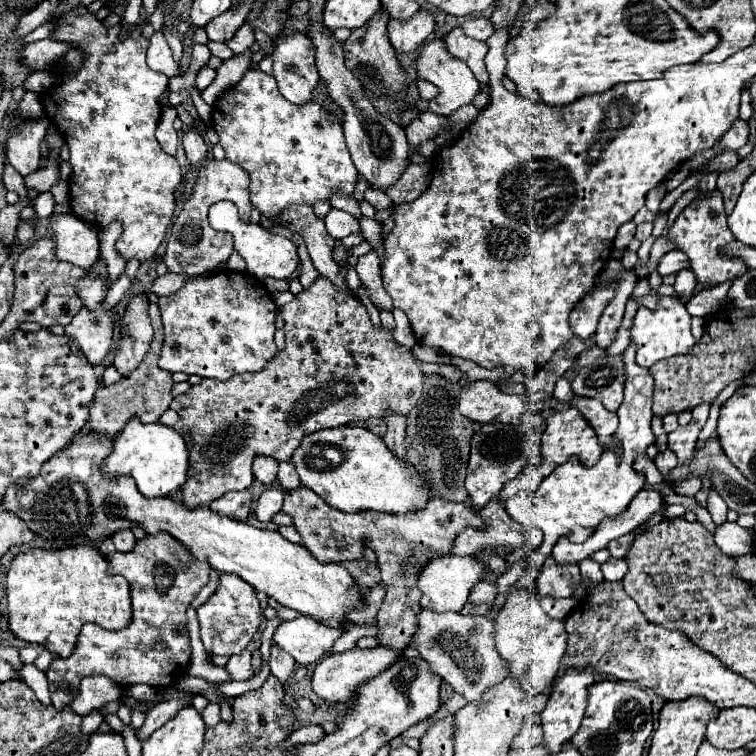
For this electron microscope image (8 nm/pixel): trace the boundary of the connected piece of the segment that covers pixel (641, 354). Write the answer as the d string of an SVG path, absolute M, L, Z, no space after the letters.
M658 296L658 306L654 310L646 306L638 308L630 326L630 340L636 344L636 362L642 368L650 368L658 360L688 354L696 342L690 330L690 318L692 316L688 314L686 304L676 296Z

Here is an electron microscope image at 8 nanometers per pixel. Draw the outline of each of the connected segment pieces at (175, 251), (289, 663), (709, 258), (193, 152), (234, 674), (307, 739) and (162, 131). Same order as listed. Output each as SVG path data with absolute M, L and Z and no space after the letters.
M212 160L208 166L200 168L198 172L198 180L194 186L192 196L186 200L182 212L178 214L172 232L170 232L170 240L168 240L168 248L166 248L166 266L170 268L170 272L176 274L202 274L206 270L210 270L212 266L218 266L222 262L228 260L228 256L232 254L232 250L212 250L212 228L208 224L208 208L214 202L220 200L230 200L234 202L238 209L239 217L248 222L251 210L253 208L250 198L248 198L248 172L242 170L242 166L232 164L228 160Z
M272 644L272 654L270 654L270 672L280 680L288 680L288 676L294 672L294 658L284 652L280 646L274 646Z
M712 190L712 192L706 192L704 196L694 198L680 212L680 216L674 220L674 224L666 230L666 238L670 242L674 242L676 248L688 256L690 268L694 270L694 274L700 282L720 284L720 282L726 282L728 278L738 278L740 274L746 272L746 264L740 258L724 254L724 246L734 244L736 238L726 224L726 210L724 210L720 190Z
M190 128L184 134L182 144L184 144L184 150L186 150L186 156L188 156L188 162L190 164L200 164L202 160L206 160L208 148L206 148L204 138L202 138L202 134L200 134L198 128Z
M248 650L238 654L238 656L230 656L225 668L230 673L230 678L233 681L245 681L252 676L250 660L252 660L252 654Z
M302 726L296 730L296 736L290 738L292 744L310 744L310 742L318 742L326 736L324 728L320 726Z
M164 108L162 120L160 120L158 130L156 130L158 142L170 154L176 154L176 146L178 146L178 134L176 134L176 128L174 128L174 118L176 118L176 108Z

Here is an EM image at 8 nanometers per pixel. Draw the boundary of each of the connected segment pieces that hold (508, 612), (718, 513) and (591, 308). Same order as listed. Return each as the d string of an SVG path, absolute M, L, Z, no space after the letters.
M508 586L506 602L496 616L494 642L504 660L510 664L510 676L522 682L526 692L544 692L560 668L560 660L566 652L568 634L562 620L550 618L538 604L536 596L528 588Z
M710 488L708 490L708 500L706 500L706 510L712 514L712 520L716 522L716 524L720 524L720 522L724 522L726 520L726 512L728 512L728 506L726 506L726 502Z
M616 280L608 286L602 286L600 290L586 294L572 310L570 328L574 330L574 336L578 336L580 340L588 340L594 336L596 324L602 316L602 308L606 308L610 296L614 296L614 284Z

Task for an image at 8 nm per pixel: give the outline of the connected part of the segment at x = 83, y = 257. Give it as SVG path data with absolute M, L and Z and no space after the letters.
M73 213L53 214L50 224L56 258L88 270L100 256L98 232Z

